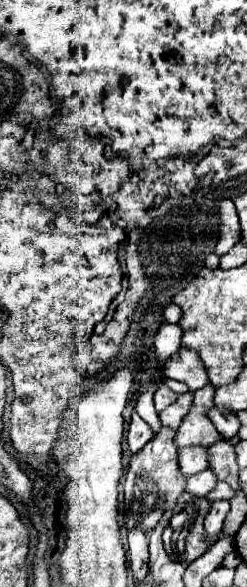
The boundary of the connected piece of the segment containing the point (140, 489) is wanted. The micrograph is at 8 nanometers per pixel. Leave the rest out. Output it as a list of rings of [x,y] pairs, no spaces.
[[[162,426],[156,438],[148,442],[148,446],[132,454],[130,466],[126,472],[126,482],[124,482],[124,496],[126,496],[124,520],[128,528],[144,526],[144,530],[148,532],[154,530],[164,510],[170,510],[172,506],[176,506],[176,498],[186,490],[186,476],[178,468],[178,446],[174,444],[174,438],[176,438],[176,432]]]

